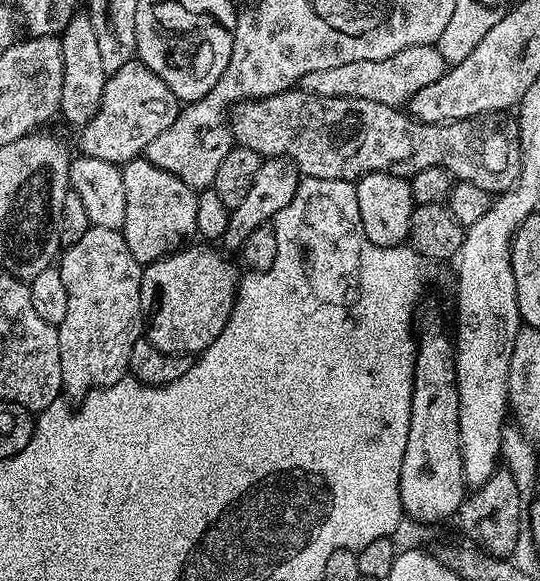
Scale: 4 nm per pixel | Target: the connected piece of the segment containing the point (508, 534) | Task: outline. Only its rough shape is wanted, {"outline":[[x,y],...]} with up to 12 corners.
{"outline":[[498,469],[455,519],[485,555],[505,557],[523,530],[523,494]]}

